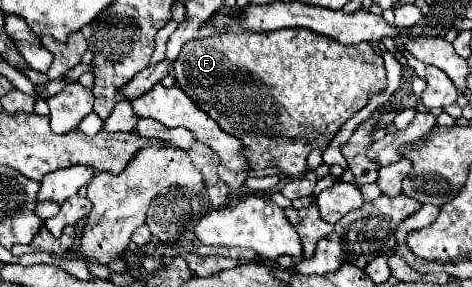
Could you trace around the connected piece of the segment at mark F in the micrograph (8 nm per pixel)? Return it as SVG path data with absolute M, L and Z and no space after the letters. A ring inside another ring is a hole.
M284 28L278 32L260 34L220 34L190 40L182 46L182 52L172 66L176 84L188 94L188 98L192 98L200 110L212 116L224 132L244 142L244 154L254 170L276 166L292 178L304 172L306 156L312 148L324 148L340 126L366 104L368 96L386 86L384 60L368 42L344 46L306 28Z

